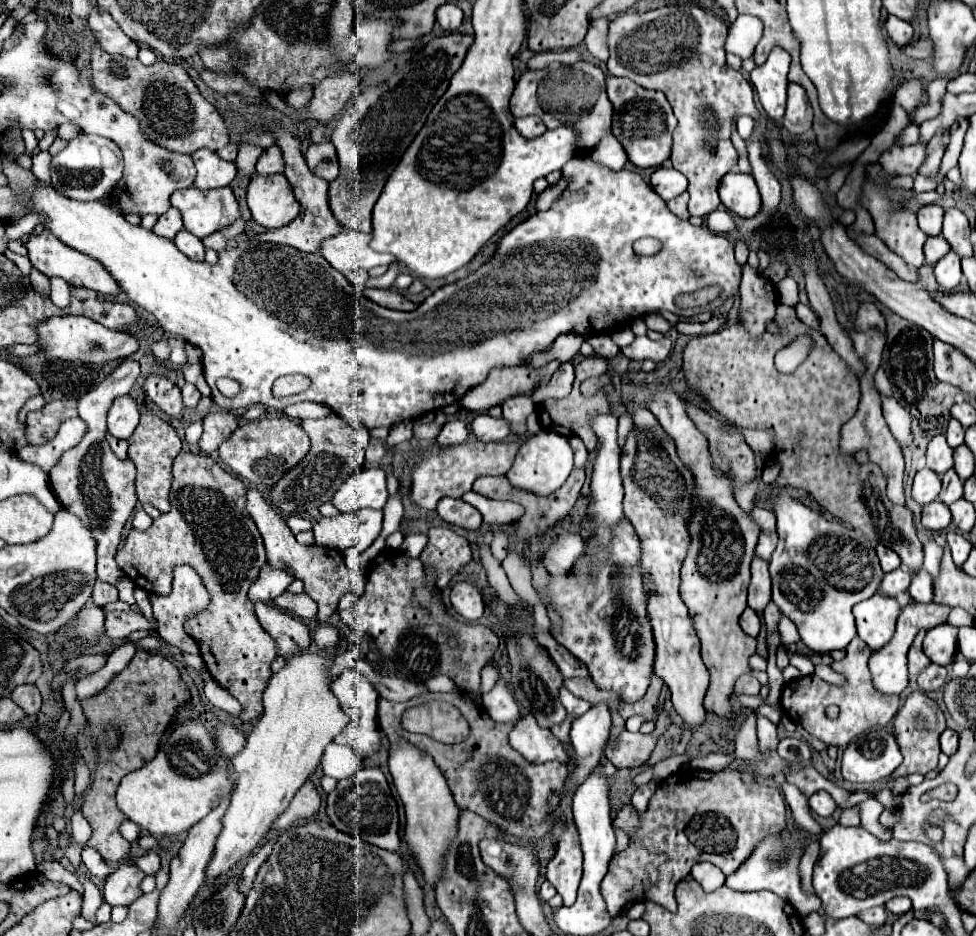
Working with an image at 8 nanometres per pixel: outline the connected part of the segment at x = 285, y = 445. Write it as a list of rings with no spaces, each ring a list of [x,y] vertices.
[[[283,415],[255,419],[237,427],[237,431],[233,431],[233,435],[221,443],[219,457],[233,473],[251,481],[261,491],[267,491],[267,487],[275,485],[285,471],[295,467],[305,457],[305,451],[309,451],[307,433],[299,423]]]

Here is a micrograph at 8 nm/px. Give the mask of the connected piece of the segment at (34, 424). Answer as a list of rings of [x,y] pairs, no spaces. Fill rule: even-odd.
[[[61,399],[49,401],[41,411],[27,413],[27,437],[33,445],[45,445],[57,435],[59,425],[69,419],[77,417],[77,399]]]

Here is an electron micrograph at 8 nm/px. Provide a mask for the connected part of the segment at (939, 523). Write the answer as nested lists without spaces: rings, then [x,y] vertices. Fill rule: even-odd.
[[[933,501],[929,505],[923,507],[923,517],[921,517],[921,525],[925,529],[931,531],[941,531],[951,523],[951,511],[945,503],[941,501]]]

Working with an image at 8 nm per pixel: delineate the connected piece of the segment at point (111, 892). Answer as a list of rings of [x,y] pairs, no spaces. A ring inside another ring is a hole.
[[[119,865],[119,869],[105,881],[103,899],[109,905],[131,905],[139,895],[139,881],[143,881],[145,873],[137,865]]]

